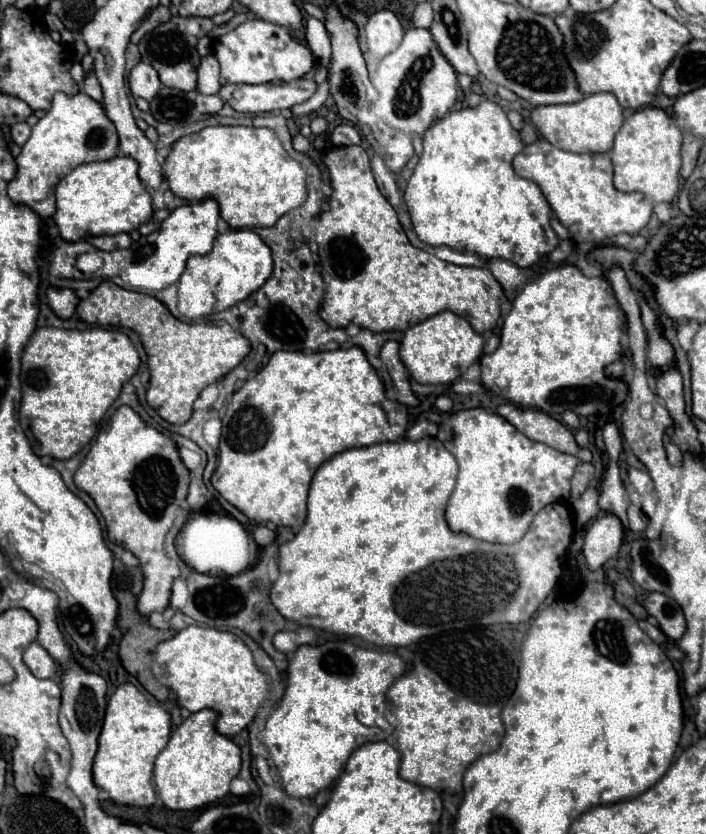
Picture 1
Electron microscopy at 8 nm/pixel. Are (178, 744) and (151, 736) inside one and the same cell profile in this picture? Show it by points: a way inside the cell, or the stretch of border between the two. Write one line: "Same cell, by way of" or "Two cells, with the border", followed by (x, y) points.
Two cells, with the border (158, 800), (152, 783), (153, 768), (157, 756), (159, 756), (167, 742), (169, 742), (173, 726)

